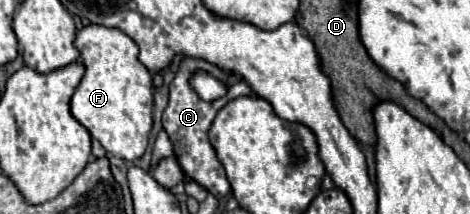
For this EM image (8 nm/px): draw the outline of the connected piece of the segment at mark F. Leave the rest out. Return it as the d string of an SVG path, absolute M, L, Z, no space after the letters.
M89 24L77 32L75 48L81 52L85 74L71 98L71 114L105 150L123 160L137 160L147 148L153 126L151 74L137 58L137 44L117 28Z

